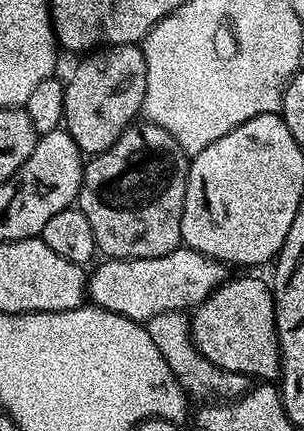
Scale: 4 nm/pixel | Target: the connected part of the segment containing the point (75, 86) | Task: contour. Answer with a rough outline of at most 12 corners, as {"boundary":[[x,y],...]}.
{"boundary":[[138,44],[100,47],[66,78],[61,117],[84,154],[140,116]]}

